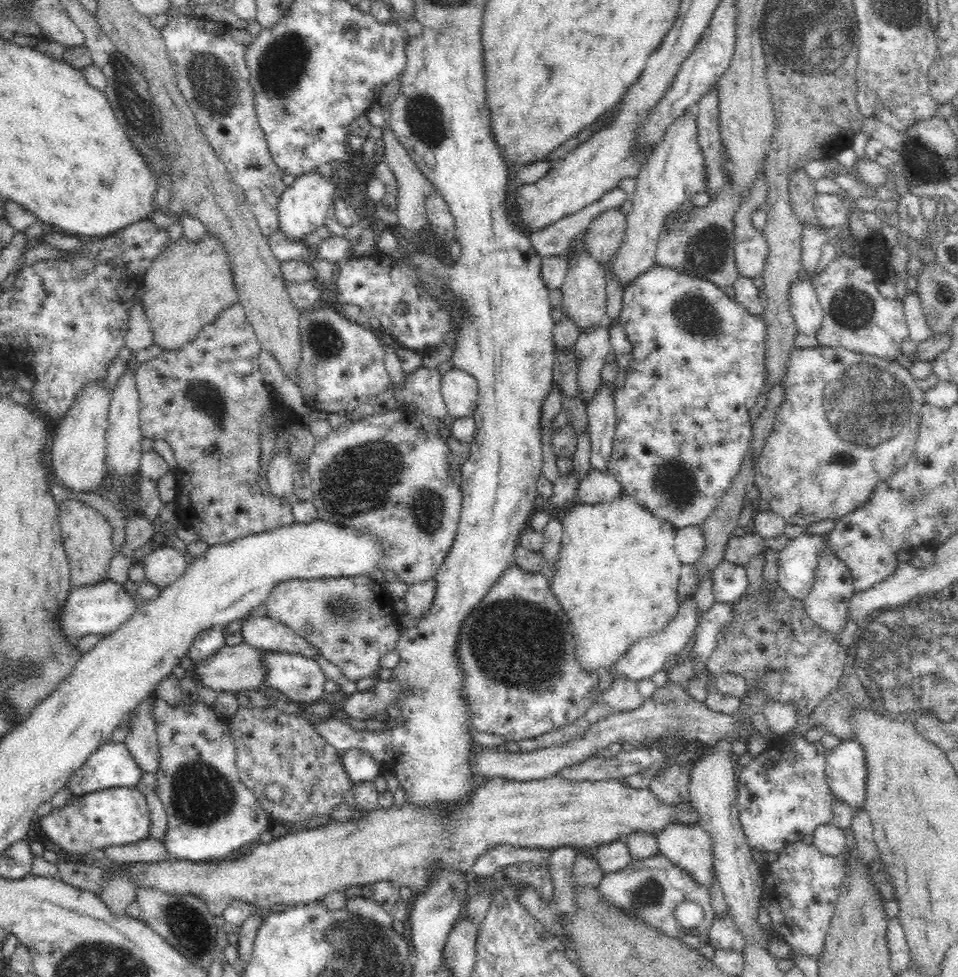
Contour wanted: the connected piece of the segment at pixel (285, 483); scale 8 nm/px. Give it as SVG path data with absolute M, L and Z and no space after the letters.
M288 451L272 453L272 459L266 472L266 481L276 497L287 497L294 491L294 465Z

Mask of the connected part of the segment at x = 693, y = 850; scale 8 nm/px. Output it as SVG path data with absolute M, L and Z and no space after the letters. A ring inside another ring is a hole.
M670 823L655 832L659 853L692 873L692 877L710 888L713 858L710 835L700 824Z

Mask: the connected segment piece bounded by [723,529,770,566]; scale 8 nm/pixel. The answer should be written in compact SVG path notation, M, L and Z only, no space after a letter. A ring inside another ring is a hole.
M749 529L745 535L730 539L726 546L723 560L746 566L754 556L760 555L769 546L768 542L770 542L769 539L759 536Z

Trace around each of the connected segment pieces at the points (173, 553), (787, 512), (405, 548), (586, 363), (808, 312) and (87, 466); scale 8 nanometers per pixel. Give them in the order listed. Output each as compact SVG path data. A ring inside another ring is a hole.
M154 547L140 562L145 570L146 580L164 589L174 584L186 572L188 563L176 548Z
M795 347L792 354L790 354L783 391L784 400L782 400L782 404L776 412L775 421L772 422L772 430L770 430L770 434L766 438L766 444L764 444L757 460L755 486L761 492L759 499L767 500L770 503L769 510L784 518L787 524L796 524L805 528L812 522L826 520L826 518L835 521L850 514L850 512L862 506L864 502L870 500L874 488L879 483L889 480L912 459L920 433L921 411L926 402L924 391L918 386L918 380L914 379L910 371L900 363L888 362L867 354L856 354L840 347Z
M420 366L415 371L404 372L401 383L399 385L392 383L392 386L389 388L393 392L394 401L398 405L396 409L386 414L368 416L357 421L348 419L341 428L332 429L324 441L320 441L314 446L308 460L307 475L310 479L309 484L312 491L311 501L316 507L318 518L346 527L356 527L357 530L362 530L362 527L369 528L383 542L383 550L386 553L384 562L380 564L380 571L393 570L399 576L400 581L406 582L409 585L428 580L429 578L435 578L438 570L440 570L440 566L444 564L448 552L452 549L461 518L463 502L460 488L461 464L456 460L456 456L454 456L454 453L449 448L447 440L441 434L441 425L444 424L447 415L447 409L442 399L441 380L442 375L438 373L437 368L427 369Z
M592 325L587 329L582 329L578 340L575 342L574 353L578 357L578 380L580 383L581 399L588 402L592 400L597 386L602 382L600 372L606 364L606 356L610 354L612 345L610 344L610 326Z
M812 278L796 279L790 288L788 300L797 332L814 337L820 328L823 310Z
M106 377L88 381L76 393L74 404L68 408L64 418L53 427L52 468L60 484L71 492L92 492L100 490L100 484L107 470L106 432L113 391L108 387Z

